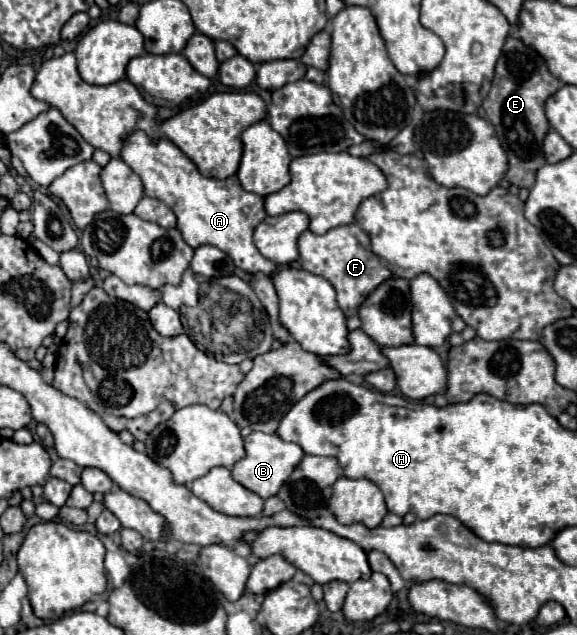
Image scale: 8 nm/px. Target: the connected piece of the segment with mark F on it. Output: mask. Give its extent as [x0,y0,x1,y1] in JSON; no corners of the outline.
[298,224,394,318]

